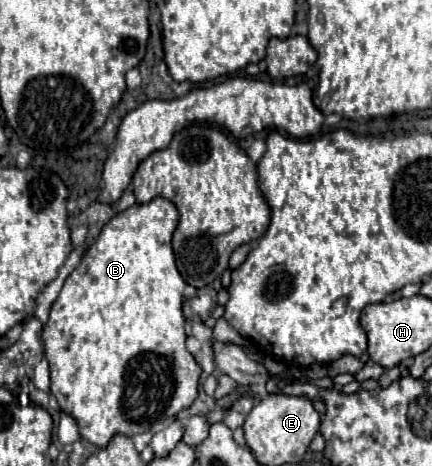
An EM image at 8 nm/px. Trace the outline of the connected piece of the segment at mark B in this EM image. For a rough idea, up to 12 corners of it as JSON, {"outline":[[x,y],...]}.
{"outline":[[163,197],[117,213],[43,329],[85,441],[197,397]]}

